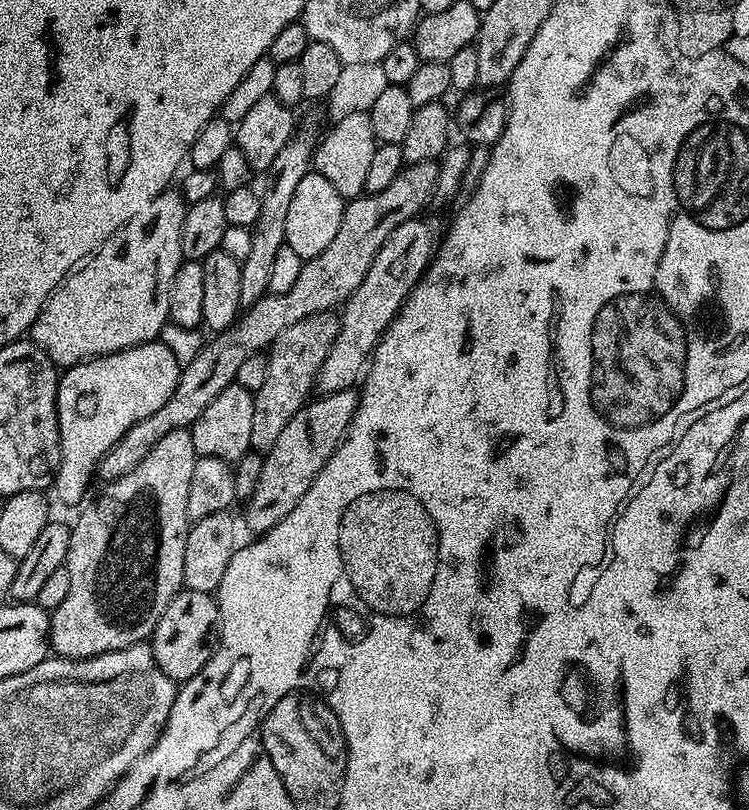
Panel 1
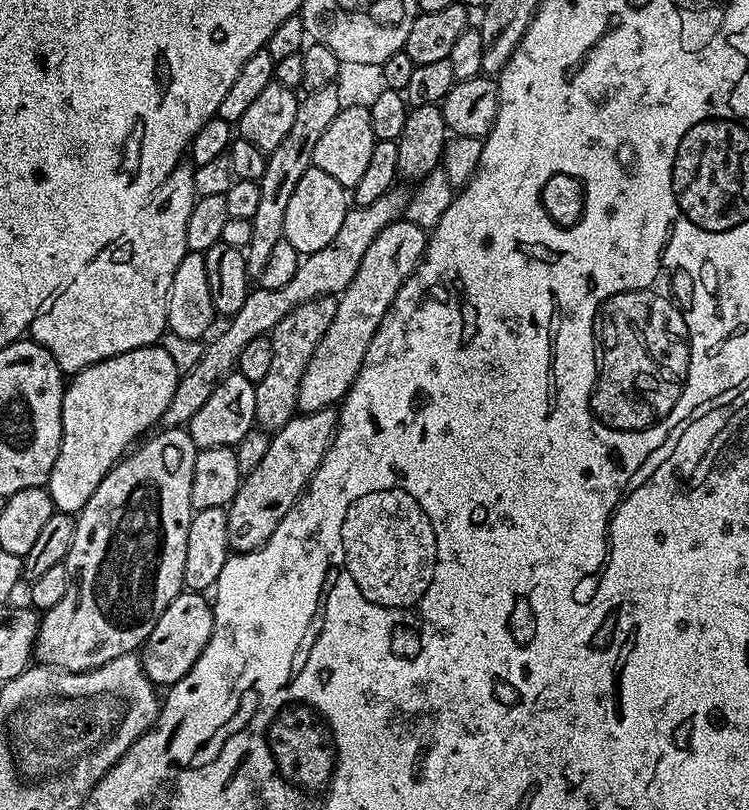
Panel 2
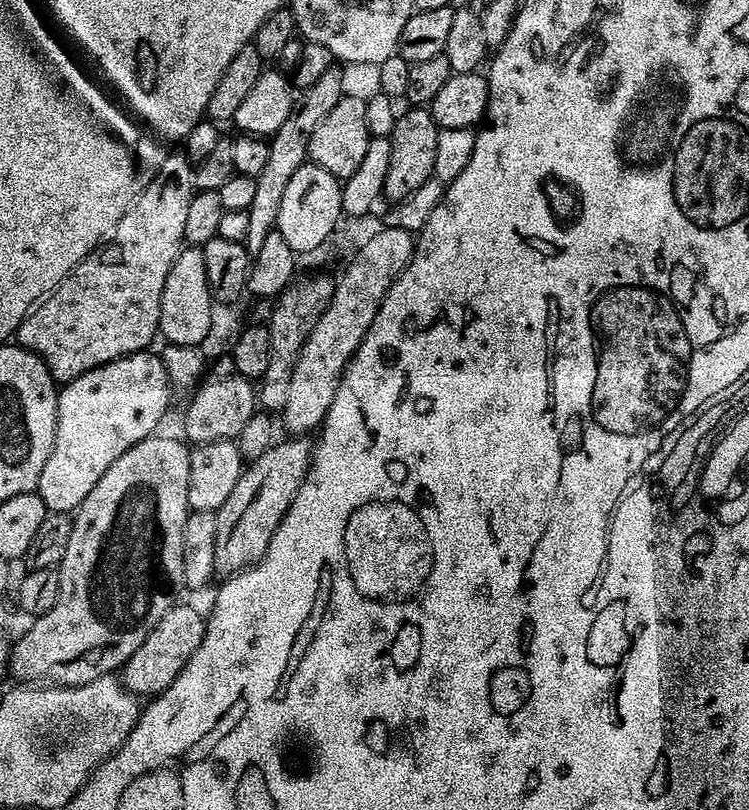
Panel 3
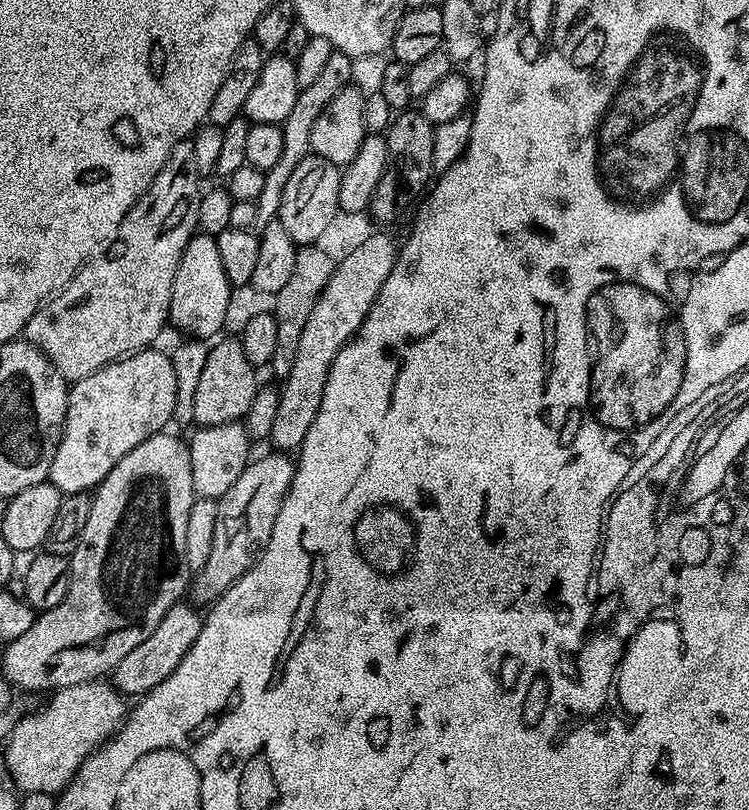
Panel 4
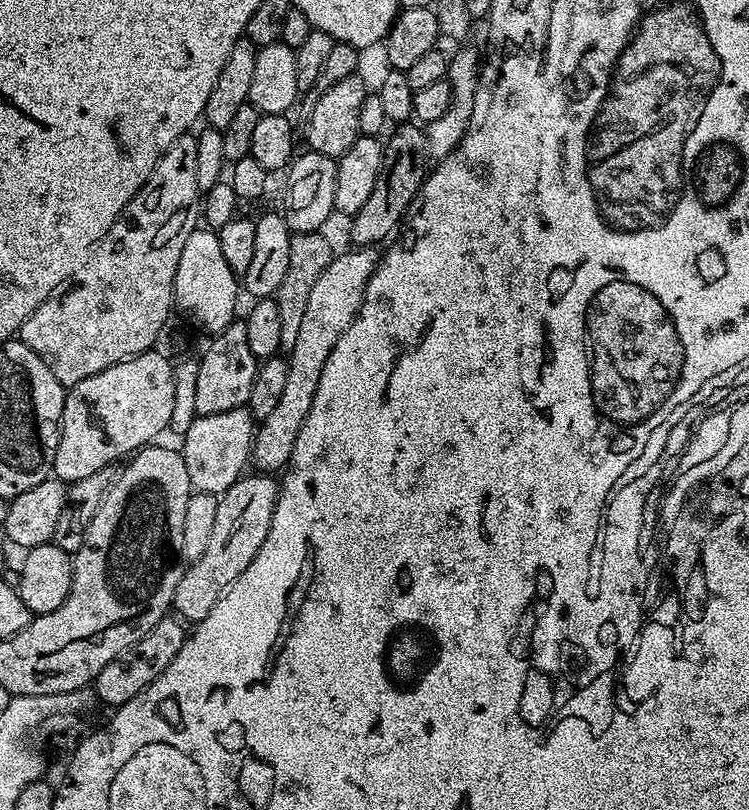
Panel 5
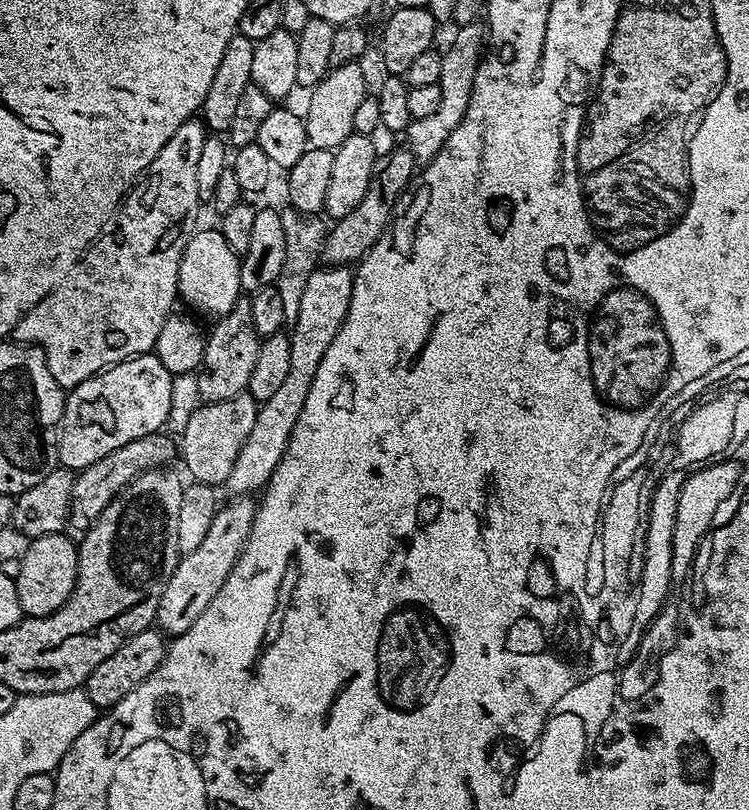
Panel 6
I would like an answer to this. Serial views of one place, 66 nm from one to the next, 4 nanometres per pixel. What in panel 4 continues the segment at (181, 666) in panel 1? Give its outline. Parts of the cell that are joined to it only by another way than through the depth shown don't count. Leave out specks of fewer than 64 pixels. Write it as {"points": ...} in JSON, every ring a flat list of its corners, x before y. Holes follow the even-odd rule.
{"points":[[187,602,175,604,170,610,166,610,162,622,158,622,158,626,154,626,153,633,144,642,135,646,130,654,126,654,111,671,112,687,125,697,139,698,150,690,154,690,154,686,158,686,158,682,166,682,166,678,170,678,170,674,174,674,178,662,182,662,186,650,190,650,190,646,194,646,194,638,198,638,201,623,201,613,196,613]]}

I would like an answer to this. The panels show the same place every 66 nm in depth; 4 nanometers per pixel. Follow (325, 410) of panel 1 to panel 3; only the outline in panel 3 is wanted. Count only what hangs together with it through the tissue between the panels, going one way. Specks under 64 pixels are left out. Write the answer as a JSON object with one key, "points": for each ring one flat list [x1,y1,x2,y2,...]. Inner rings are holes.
{"points":[[304,438,284,439,288,440,277,439,268,447,266,454,262,454,262,458,251,461,245,467,244,472,234,486,233,492,230,494,230,498,226,498,226,502,222,502,222,506,216,509,218,538,214,544,214,566,217,573,231,574,242,572,245,568,250,568,253,564,257,564,268,553,270,538,274,534,274,530,278,530,286,510,294,502,294,498,304,481,304,475,308,473,308,464,312,461,313,445,309,441,307,444,304,441,307,439]]}

